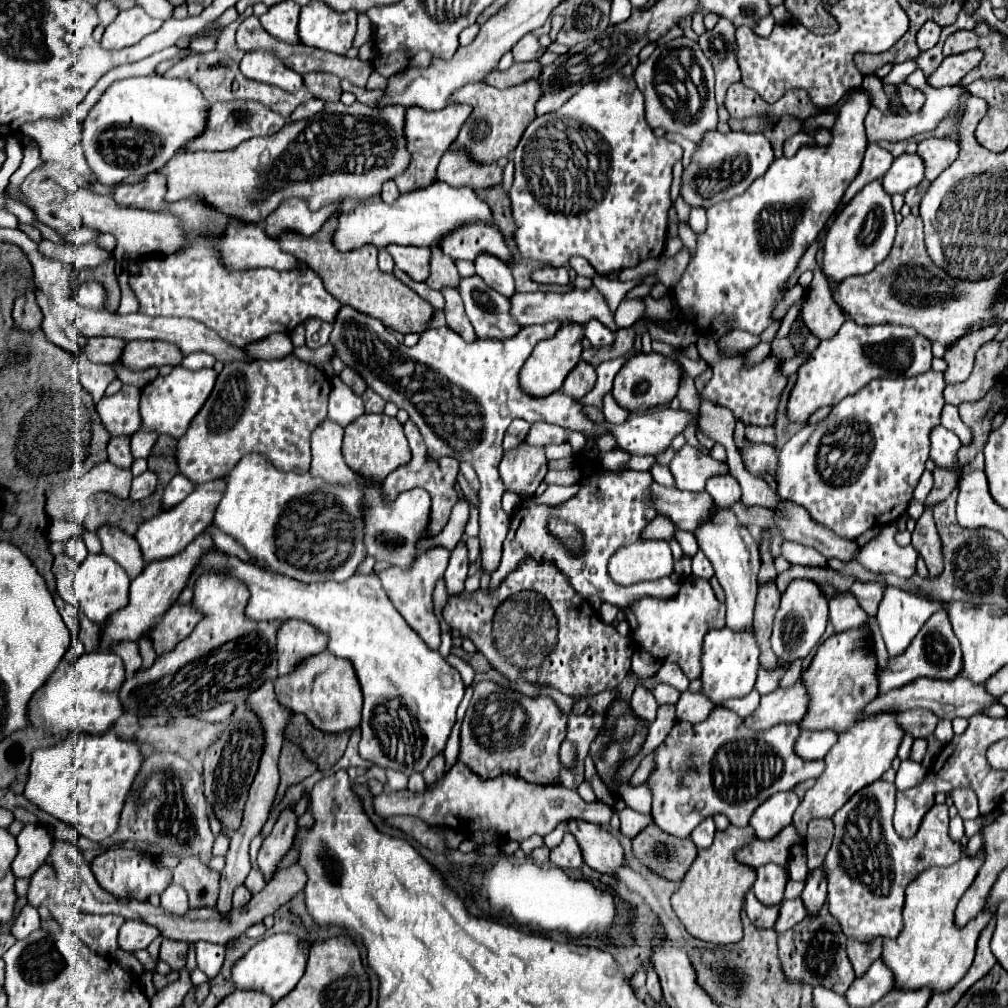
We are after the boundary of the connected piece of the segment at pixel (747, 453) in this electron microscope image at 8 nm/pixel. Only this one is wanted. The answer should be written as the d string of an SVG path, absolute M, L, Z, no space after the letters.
M744 438L744 446L740 450L742 462L746 470L754 476L770 474L776 478L778 472L778 450L772 444L758 444Z

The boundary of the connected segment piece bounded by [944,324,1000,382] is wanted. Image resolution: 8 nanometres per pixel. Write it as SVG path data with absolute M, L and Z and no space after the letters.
M992 324L992 326L986 326L982 330L974 330L970 334L962 336L954 346L950 346L946 350L946 354L944 354L946 362L948 362L948 370L944 372L946 382L962 382L970 376L978 348L982 344L994 340L998 328L1000 326Z

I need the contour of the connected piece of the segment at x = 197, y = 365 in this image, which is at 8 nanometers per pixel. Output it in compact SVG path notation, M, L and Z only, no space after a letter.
M194 352L194 354L188 354L182 358L182 366L184 368L190 368L190 370L200 370L204 366L212 366L216 360L210 356L210 354L204 354L204 352Z

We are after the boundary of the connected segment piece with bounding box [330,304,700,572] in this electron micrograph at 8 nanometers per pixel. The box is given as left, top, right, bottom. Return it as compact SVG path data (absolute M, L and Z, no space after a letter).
M342 306L332 322L332 334L330 334L330 344L334 346L334 352L338 354L338 358L346 364L352 366L364 380L366 384L376 390L384 400L392 400L396 402L398 408L404 408L410 414L410 420L418 426L418 430L422 432L426 450L428 450L428 458L430 460L438 460L443 456L454 456L458 460L466 460L474 466L478 478L480 478L480 490L478 490L478 512L480 512L480 546L482 546L482 566L484 572L492 572L498 568L498 558L502 556L502 542L506 538L508 532L508 522L510 516L502 510L502 494L504 494L504 486L498 474L498 464L502 460L502 436L506 432L506 428L510 426L510 422L514 418L526 418L528 422L538 422L538 420L546 420L552 424L558 424L562 428L570 428L576 432L584 432L588 438L588 454L592 458L598 456L596 450L596 438L606 432L612 430L616 436L616 442L620 448L624 448L626 452L634 454L634 456L658 456L662 454L674 440L676 434L680 434L688 424L698 422L700 414L690 414L688 410L672 410L672 408L664 408L664 410L648 410L642 414L634 414L630 420L626 420L624 424L616 426L610 422L602 422L600 426L590 422L584 414L582 414L582 406L578 406L578 402L570 396L566 396L564 392L552 392L550 396L544 398L532 398L526 392L520 390L518 386L518 372L524 364L524 360L530 356L530 352L534 350L534 346L540 340L552 338L558 328L562 326L562 322L546 322L546 324L534 324L534 326L526 326L520 328L520 332L512 338L476 338L474 342L466 342L458 332L454 332L450 326L442 326L442 328L430 328L424 330L420 334L420 340L416 346L404 346L400 344L392 330L382 326L384 322L380 322L378 318L372 318L368 314L358 312L352 306Z

